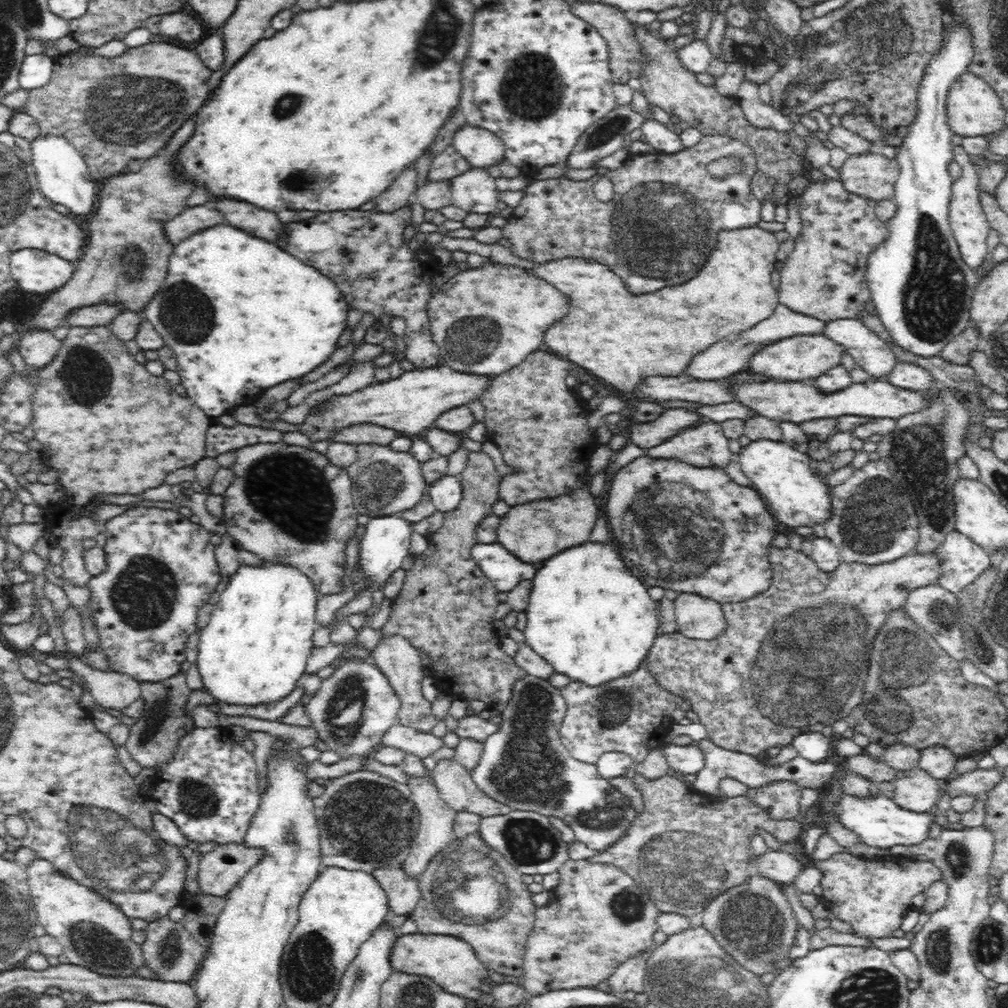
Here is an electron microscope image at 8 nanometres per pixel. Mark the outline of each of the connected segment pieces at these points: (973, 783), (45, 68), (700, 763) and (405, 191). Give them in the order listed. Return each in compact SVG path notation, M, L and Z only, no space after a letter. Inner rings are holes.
M1004 767L990 769L976 769L966 774L962 774L956 780L950 780L946 783L946 788L950 791L950 797L961 795L980 795L986 796L994 786L1002 782Z
M26 55L18 76L21 89L29 91L43 87L53 73L54 63L55 61L46 55Z
M666 744L665 757L668 767L680 774L697 774L705 765L704 753L698 745Z
M412 165L392 182L386 192L373 200L377 205L374 211L391 213L409 205L420 185L415 166Z

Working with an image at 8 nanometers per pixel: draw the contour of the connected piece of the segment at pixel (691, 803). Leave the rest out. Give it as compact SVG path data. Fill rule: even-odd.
M636 773L636 777L632 779L634 781L634 786L640 794L642 795L642 802L644 804L644 809L642 813L639 814L640 817L632 823L632 826L628 829L628 836L626 840L620 840L615 845L612 845L610 848L607 848L607 851L596 852L593 857L590 857L592 862L600 862L602 864L613 864L618 868L621 868L623 871L626 871L640 886L640 889L644 890L647 896L652 898L652 902L658 907L660 912L673 912L676 914L684 915L684 917L692 918L694 914L700 914L701 911L708 906L709 902L712 902L713 898L716 898L717 895L744 882L744 880L750 879L754 872L752 867L748 865L748 858L752 852L750 848L750 836L756 834L759 829L765 829L767 832L770 832L778 842L788 843L788 842L799 842L799 840L804 835L806 826L804 825L805 815L807 810L814 805L821 795L821 790L801 788L801 798L800 798L800 812L795 819L785 820L785 821L774 821L774 819L768 817L768 813L764 813L764 810L760 809L756 803L752 803L745 795L728 798L727 800L717 800L715 798L708 798L706 795L698 794L693 788L684 784L682 781L679 781L675 777L670 775L664 776L664 778L658 779L648 779L640 773Z

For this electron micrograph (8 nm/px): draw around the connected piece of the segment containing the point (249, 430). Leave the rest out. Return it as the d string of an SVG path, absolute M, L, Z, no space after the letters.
M238 423L227 427L213 424L205 430L205 456L215 458L218 454L238 450L257 443L278 443L282 441L279 427L262 428Z

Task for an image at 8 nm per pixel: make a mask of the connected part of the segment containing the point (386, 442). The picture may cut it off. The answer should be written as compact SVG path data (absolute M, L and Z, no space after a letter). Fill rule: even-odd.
M357 424L343 428L332 438L332 442L352 443L356 445L376 444L377 446L390 446L399 437L399 433L390 428L372 424Z

